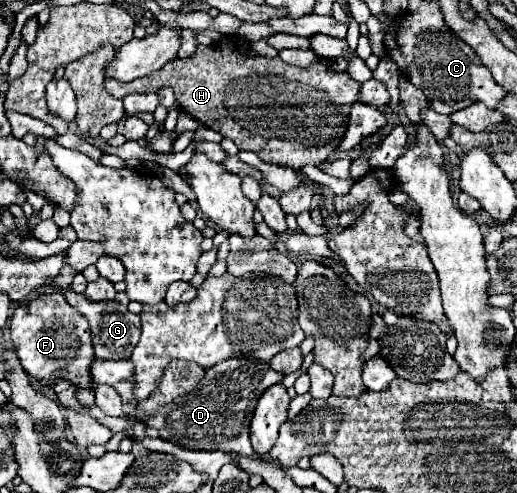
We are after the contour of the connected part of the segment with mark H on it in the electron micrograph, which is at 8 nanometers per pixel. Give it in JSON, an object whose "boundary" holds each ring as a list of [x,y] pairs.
{"boundary":[[[225,36],[225,38],[219,40],[217,44],[199,46],[197,52],[195,52],[193,56],[189,56],[189,58],[169,60],[159,72],[155,72],[155,74],[151,74],[151,76],[143,76],[143,78],[139,78],[139,80],[129,82],[129,84],[123,84],[123,82],[117,82],[117,80],[105,80],[105,88],[107,88],[107,92],[113,94],[115,98],[125,98],[125,96],[131,94],[131,92],[157,92],[161,86],[167,86],[167,84],[169,84],[169,86],[173,86],[175,96],[177,96],[177,100],[181,102],[181,108],[183,108],[189,116],[197,118],[203,126],[221,132],[225,138],[231,138],[241,150],[251,150],[251,152],[255,152],[255,154],[257,154],[263,162],[267,162],[267,164],[281,164],[281,166],[301,168],[301,166],[305,166],[305,164],[319,164],[319,162],[329,160],[329,158],[337,152],[339,140],[343,140],[343,132],[347,130],[347,116],[349,116],[351,104],[355,104],[355,102],[359,100],[359,82],[355,82],[347,72],[335,72],[335,68],[331,68],[331,60],[327,60],[327,58],[321,58],[319,62],[315,62],[315,64],[311,64],[311,66],[307,66],[307,68],[299,68],[299,66],[291,66],[291,64],[283,62],[279,56],[275,56],[275,58],[265,58],[265,56],[259,56],[257,52],[253,52],[253,56],[249,56],[249,54],[239,52],[237,48],[251,48],[251,44],[249,44],[245,38],[241,38],[241,36]]]}

